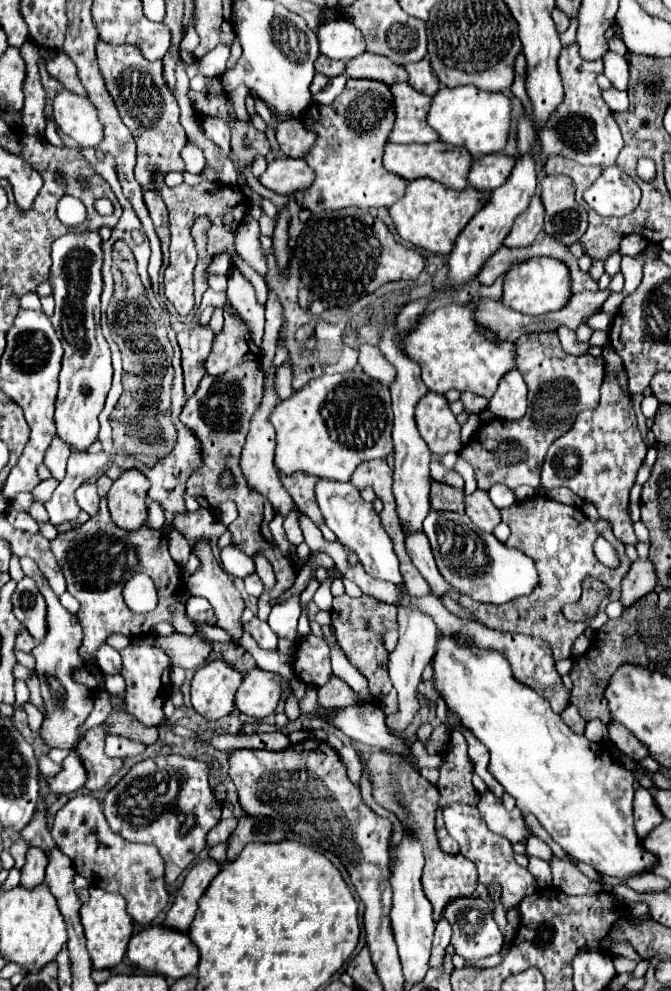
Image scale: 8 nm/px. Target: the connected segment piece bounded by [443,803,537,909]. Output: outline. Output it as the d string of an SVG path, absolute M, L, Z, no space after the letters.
M463 803L447 805L447 807L443 807L443 819L445 819L445 827L447 827L449 835L455 837L455 841L459 843L461 855L465 855L467 859L471 859L477 865L477 869L479 869L479 883L483 883L483 885L489 885L491 881L501 883L501 887L503 887L501 901L503 901L505 909L517 907L523 897L527 897L529 893L533 893L537 889L537 883L531 877L531 873L525 867L515 863L509 839L505 839L505 837L497 835L497 833L491 833L487 829L485 821L481 819L477 807L463 805Z

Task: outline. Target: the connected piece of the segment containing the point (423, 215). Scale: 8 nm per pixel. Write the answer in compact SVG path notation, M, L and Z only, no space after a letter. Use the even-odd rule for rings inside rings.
M415 179L407 183L405 195L389 207L389 215L401 239L429 253L449 255L457 235L471 221L471 217L487 203L487 199L487 193L477 191L473 187L465 187L463 191L451 191L433 179Z

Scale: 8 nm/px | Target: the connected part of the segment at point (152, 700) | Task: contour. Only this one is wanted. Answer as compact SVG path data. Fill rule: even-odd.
M125 647L121 651L125 677L125 711L146 726L158 726L164 718L163 703L169 693L171 661L157 647Z

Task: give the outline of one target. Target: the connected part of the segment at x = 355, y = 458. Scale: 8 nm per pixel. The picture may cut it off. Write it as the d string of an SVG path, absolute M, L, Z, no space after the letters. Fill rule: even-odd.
M361 369L313 379L309 385L281 401L269 423L277 431L275 467L279 473L309 473L327 481L349 481L353 471L369 459L393 453L393 411L389 387L373 381Z

